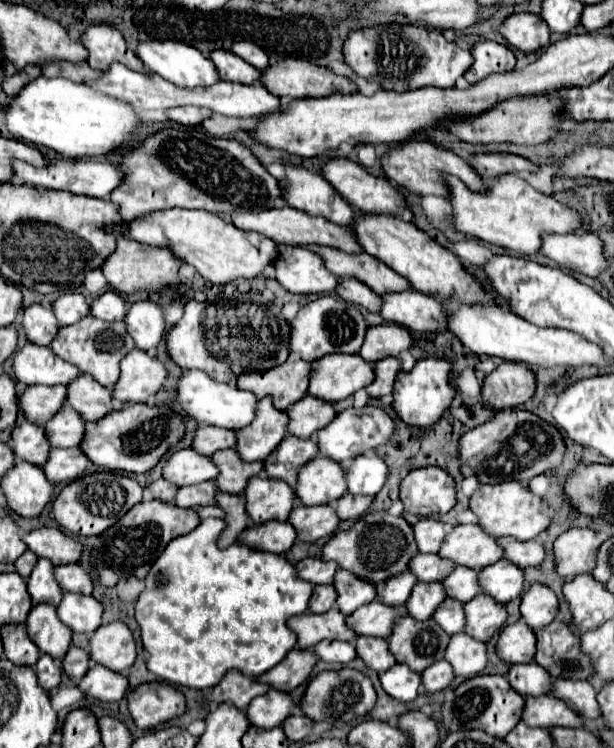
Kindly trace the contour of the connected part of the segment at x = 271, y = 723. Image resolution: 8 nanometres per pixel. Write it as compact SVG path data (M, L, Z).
M270 689L266 695L256 697L248 705L246 717L250 725L256 725L260 729L272 729L288 717L290 707L292 707L292 699L288 693Z

